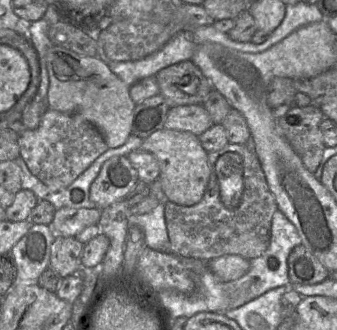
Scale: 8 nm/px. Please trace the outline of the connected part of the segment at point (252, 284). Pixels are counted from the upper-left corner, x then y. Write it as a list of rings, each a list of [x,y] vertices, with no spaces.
[[[277,209],[272,217],[270,243],[266,251],[250,260],[250,268],[243,276],[224,282],[224,292],[228,299],[228,310],[241,307],[270,289],[280,286],[288,286],[289,289],[290,278],[288,276],[287,259],[291,250],[301,243],[302,241],[296,227],[284,213]]]

